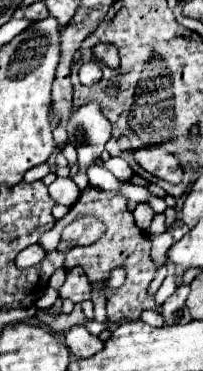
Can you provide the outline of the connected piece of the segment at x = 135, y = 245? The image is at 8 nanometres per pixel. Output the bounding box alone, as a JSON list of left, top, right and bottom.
[65,186,159,322]

